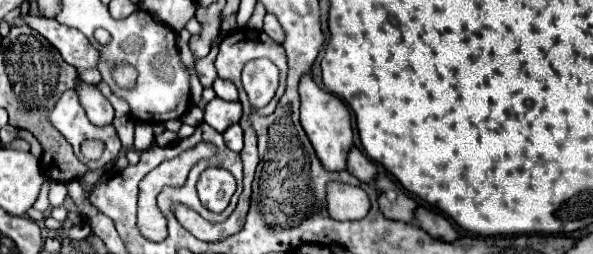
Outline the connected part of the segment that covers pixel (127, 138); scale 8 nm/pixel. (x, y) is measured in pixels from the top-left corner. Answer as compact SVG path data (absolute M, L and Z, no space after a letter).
M114 118L113 125L122 143L122 148L131 149L134 142L135 123L129 118Z

